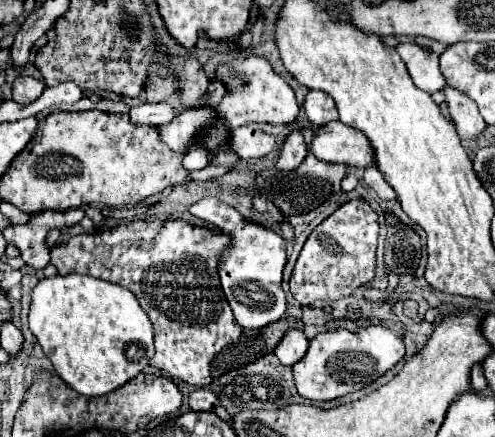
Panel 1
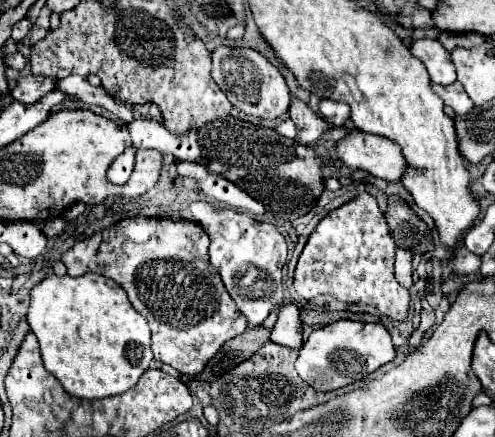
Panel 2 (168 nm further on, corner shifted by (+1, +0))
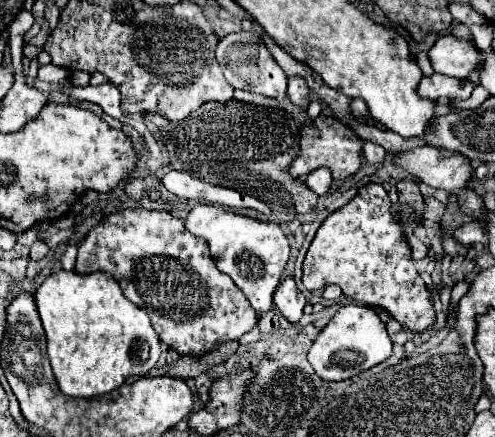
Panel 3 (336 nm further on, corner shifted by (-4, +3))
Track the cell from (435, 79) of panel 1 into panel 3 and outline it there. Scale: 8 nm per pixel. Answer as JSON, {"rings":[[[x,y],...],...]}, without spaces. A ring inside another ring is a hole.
{"rings":[[[453,35],[439,37],[427,55],[437,73],[459,79],[465,79],[475,69],[479,59],[471,43],[453,39]]]}

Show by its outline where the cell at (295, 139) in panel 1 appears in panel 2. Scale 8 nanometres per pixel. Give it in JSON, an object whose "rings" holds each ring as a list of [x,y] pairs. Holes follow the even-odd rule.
{"rings":[[[292,96],[288,114],[290,114],[290,118],[294,120],[294,124],[296,124],[296,128],[298,128],[296,142],[300,142],[300,144],[316,142],[324,132],[330,130],[328,122],[324,122],[324,118],[320,118],[316,112],[312,112],[312,110],[308,108],[308,104],[304,104],[304,102],[298,100],[296,96]]]}

